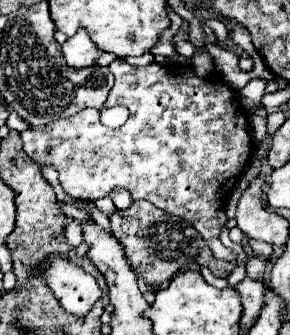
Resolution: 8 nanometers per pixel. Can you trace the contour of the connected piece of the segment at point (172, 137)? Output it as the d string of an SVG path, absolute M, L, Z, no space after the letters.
M117 58L109 64L109 70L115 74L115 84L109 92L109 98L105 100L105 106L127 106L127 122L121 128L107 128L99 122L97 108L85 108L71 118L21 132L25 154L39 164L53 164L59 172L63 190L71 198L95 202L107 196L113 188L127 188L133 200L149 200L157 208L191 222L191 226L211 248L213 256L219 256L221 260L233 260L235 252L225 248L219 240L221 226L227 222L223 204L237 178L241 178L245 172L245 166L249 164L255 150L249 134L249 122L239 104L237 92L227 84L215 84L211 80L197 78L191 66L165 66L157 62L149 66L129 66Z

